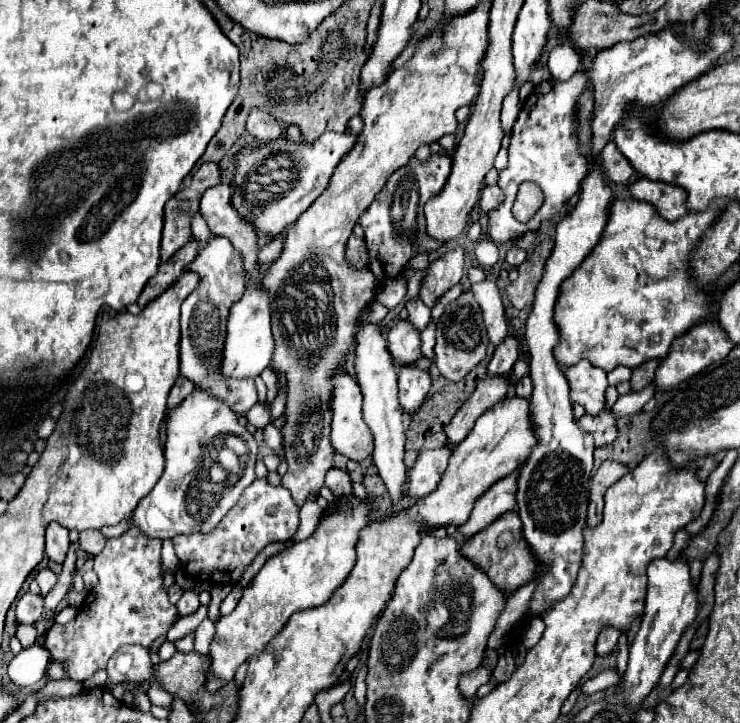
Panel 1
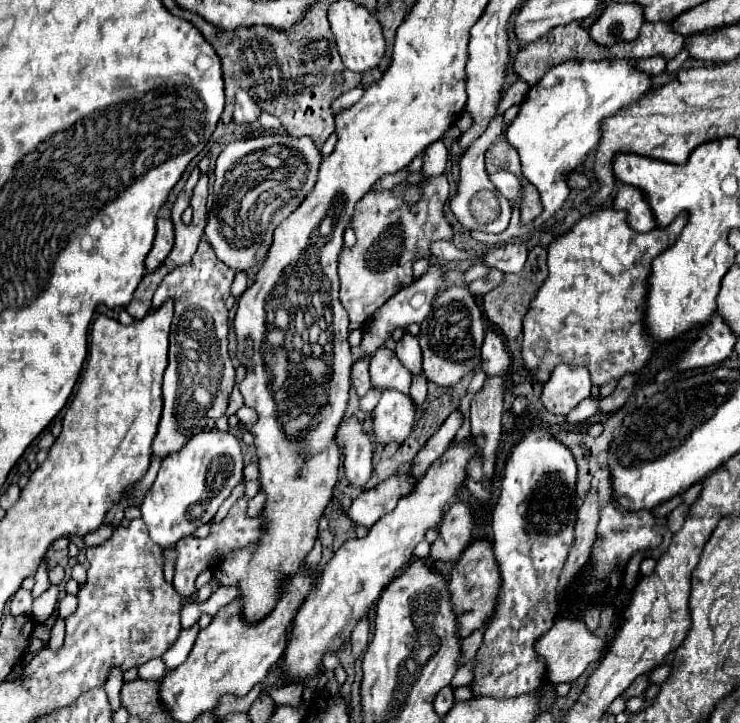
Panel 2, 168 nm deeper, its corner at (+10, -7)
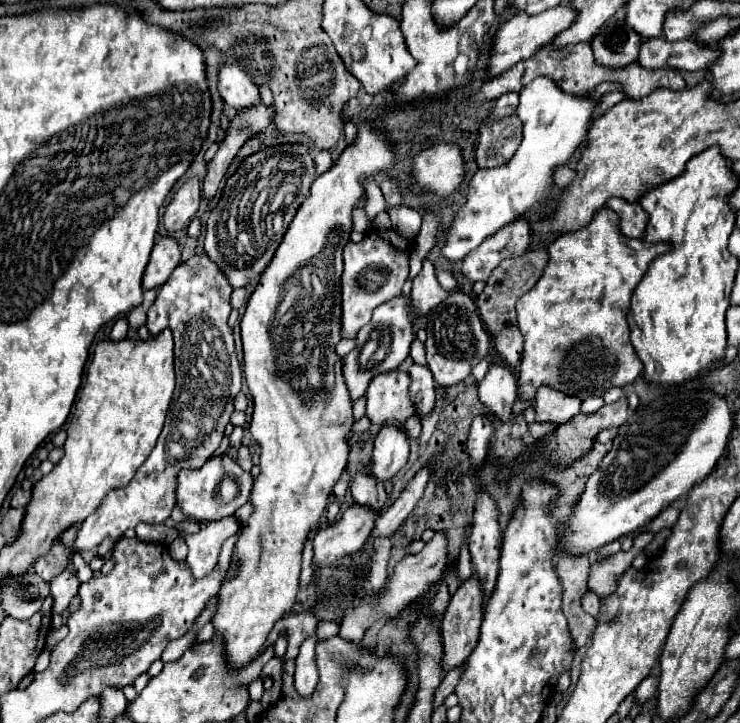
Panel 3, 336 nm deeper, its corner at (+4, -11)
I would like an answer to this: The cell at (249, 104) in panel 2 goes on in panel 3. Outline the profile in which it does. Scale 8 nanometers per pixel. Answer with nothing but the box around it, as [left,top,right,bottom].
[218,65,260,109]

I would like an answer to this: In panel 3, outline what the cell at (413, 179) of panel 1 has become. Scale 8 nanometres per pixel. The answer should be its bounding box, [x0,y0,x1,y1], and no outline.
[342,231,410,339]

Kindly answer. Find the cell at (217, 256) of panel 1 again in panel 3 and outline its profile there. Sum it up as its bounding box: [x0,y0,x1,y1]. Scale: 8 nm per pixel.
[34,255,242,581]

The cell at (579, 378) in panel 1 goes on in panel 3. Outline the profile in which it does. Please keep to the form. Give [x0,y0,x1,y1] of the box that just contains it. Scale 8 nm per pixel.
[534,387,582,427]

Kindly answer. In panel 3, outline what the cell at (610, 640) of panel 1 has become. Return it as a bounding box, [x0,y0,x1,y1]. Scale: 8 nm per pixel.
[580,591,600,617]

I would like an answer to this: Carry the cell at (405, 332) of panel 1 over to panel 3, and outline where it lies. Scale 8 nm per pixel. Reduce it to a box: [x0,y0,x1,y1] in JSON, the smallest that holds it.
[366,369,414,425]

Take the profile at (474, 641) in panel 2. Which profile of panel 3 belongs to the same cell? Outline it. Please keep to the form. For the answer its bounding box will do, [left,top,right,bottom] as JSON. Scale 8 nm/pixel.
[434,665,462,707]

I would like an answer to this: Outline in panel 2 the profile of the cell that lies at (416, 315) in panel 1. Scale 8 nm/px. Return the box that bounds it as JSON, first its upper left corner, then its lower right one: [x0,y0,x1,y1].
[396,333,422,373]

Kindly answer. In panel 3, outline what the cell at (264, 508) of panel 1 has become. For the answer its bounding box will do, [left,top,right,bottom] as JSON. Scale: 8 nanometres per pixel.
[182,517,240,579]

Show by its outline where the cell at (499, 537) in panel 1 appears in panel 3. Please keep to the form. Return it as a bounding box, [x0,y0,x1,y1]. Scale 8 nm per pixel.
[442,575,482,671]

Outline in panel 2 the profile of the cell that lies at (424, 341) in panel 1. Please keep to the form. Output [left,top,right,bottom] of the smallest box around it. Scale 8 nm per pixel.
[410,373,426,407]

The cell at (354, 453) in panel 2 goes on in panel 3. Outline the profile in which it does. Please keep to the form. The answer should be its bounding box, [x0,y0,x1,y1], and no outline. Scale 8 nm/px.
[352,471,388,511]

